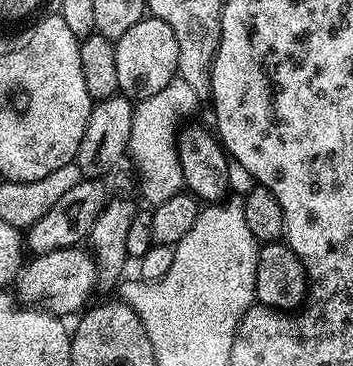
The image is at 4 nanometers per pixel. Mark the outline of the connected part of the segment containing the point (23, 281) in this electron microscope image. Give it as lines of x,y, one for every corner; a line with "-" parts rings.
85,248
48,251
31,256
23,264
16,278
19,297
17,300
23,306
37,307
54,314
55,317
66,319
69,318
69,313
77,314
87,304
85,301
89,299
94,285
98,284
98,266
94,264
93,256

